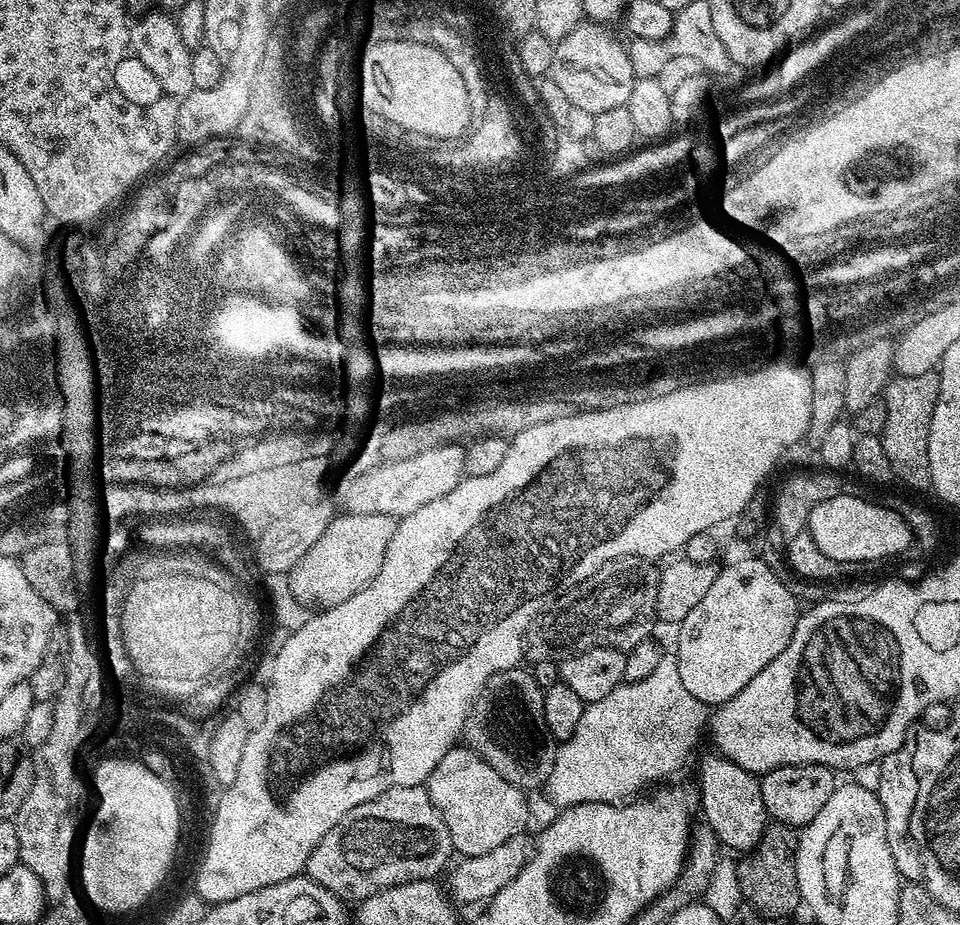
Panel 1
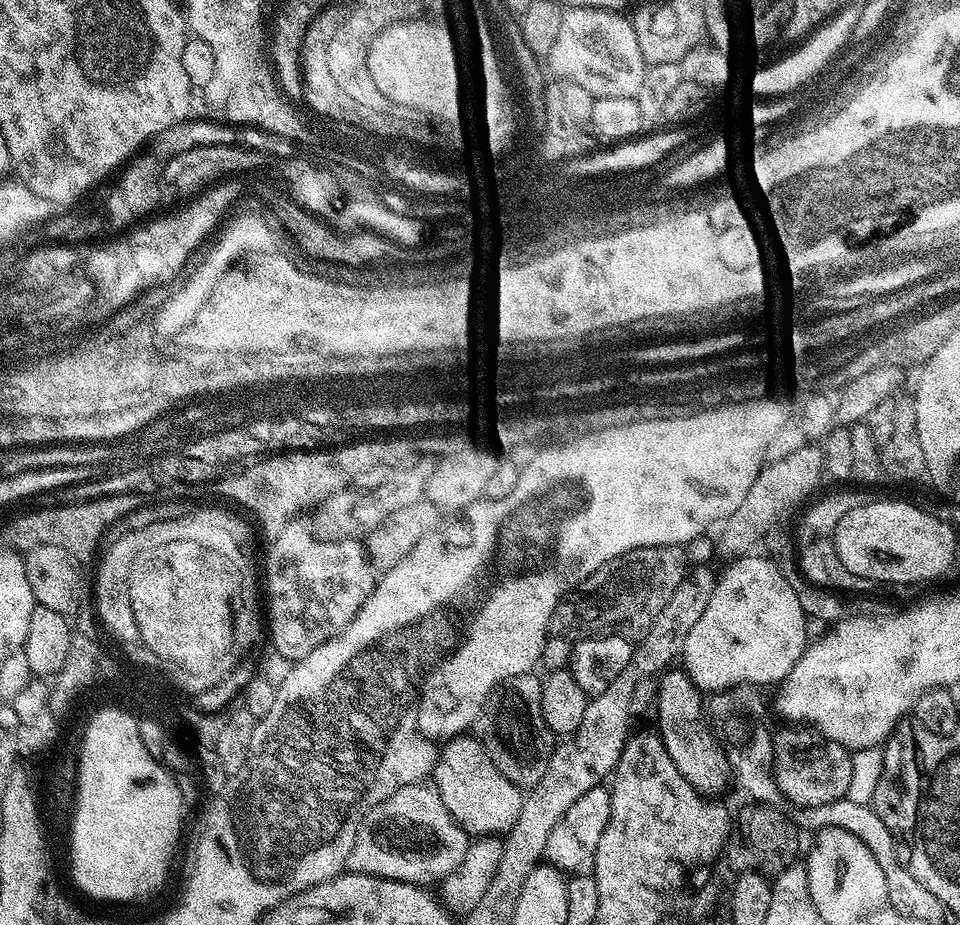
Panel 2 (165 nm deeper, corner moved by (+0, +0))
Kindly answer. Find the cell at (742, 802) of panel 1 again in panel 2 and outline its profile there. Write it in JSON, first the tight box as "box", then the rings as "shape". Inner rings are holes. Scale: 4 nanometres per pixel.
{"box":[654,670,733,798],"shape":[[[668,670],[659,677],[654,701],[654,712],[660,715],[658,735],[666,746],[674,766],[678,766],[678,774],[694,786],[694,790],[704,798],[716,798],[719,792],[728,788],[733,779],[729,768],[729,753],[722,747],[709,721],[704,721],[704,700],[701,689],[683,670]]]}

